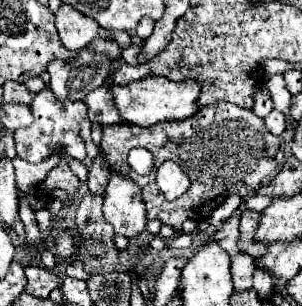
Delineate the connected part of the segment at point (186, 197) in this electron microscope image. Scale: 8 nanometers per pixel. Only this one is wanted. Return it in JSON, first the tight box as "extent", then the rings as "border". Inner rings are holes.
{"extent":[101,101,279,235],"border":[[[221,101],[219,105],[207,105],[185,121],[165,121],[151,127],[105,125],[101,141],[113,173],[131,177],[141,187],[141,197],[147,207],[147,219],[159,219],[161,223],[171,225],[177,235],[181,233],[181,225],[187,219],[193,219],[197,223],[207,221],[229,195],[247,199],[255,195],[263,185],[271,183],[271,175],[275,175],[277,169],[275,153],[279,145],[279,137],[267,131],[261,117],[257,117],[251,109],[243,109],[227,101]],[[133,147],[145,147],[153,153],[155,167],[149,175],[137,175],[135,171],[129,173],[131,167],[127,165],[127,153]],[[169,159],[175,161],[191,179],[189,191],[185,191],[175,201],[167,201],[155,185],[157,167]]]}

